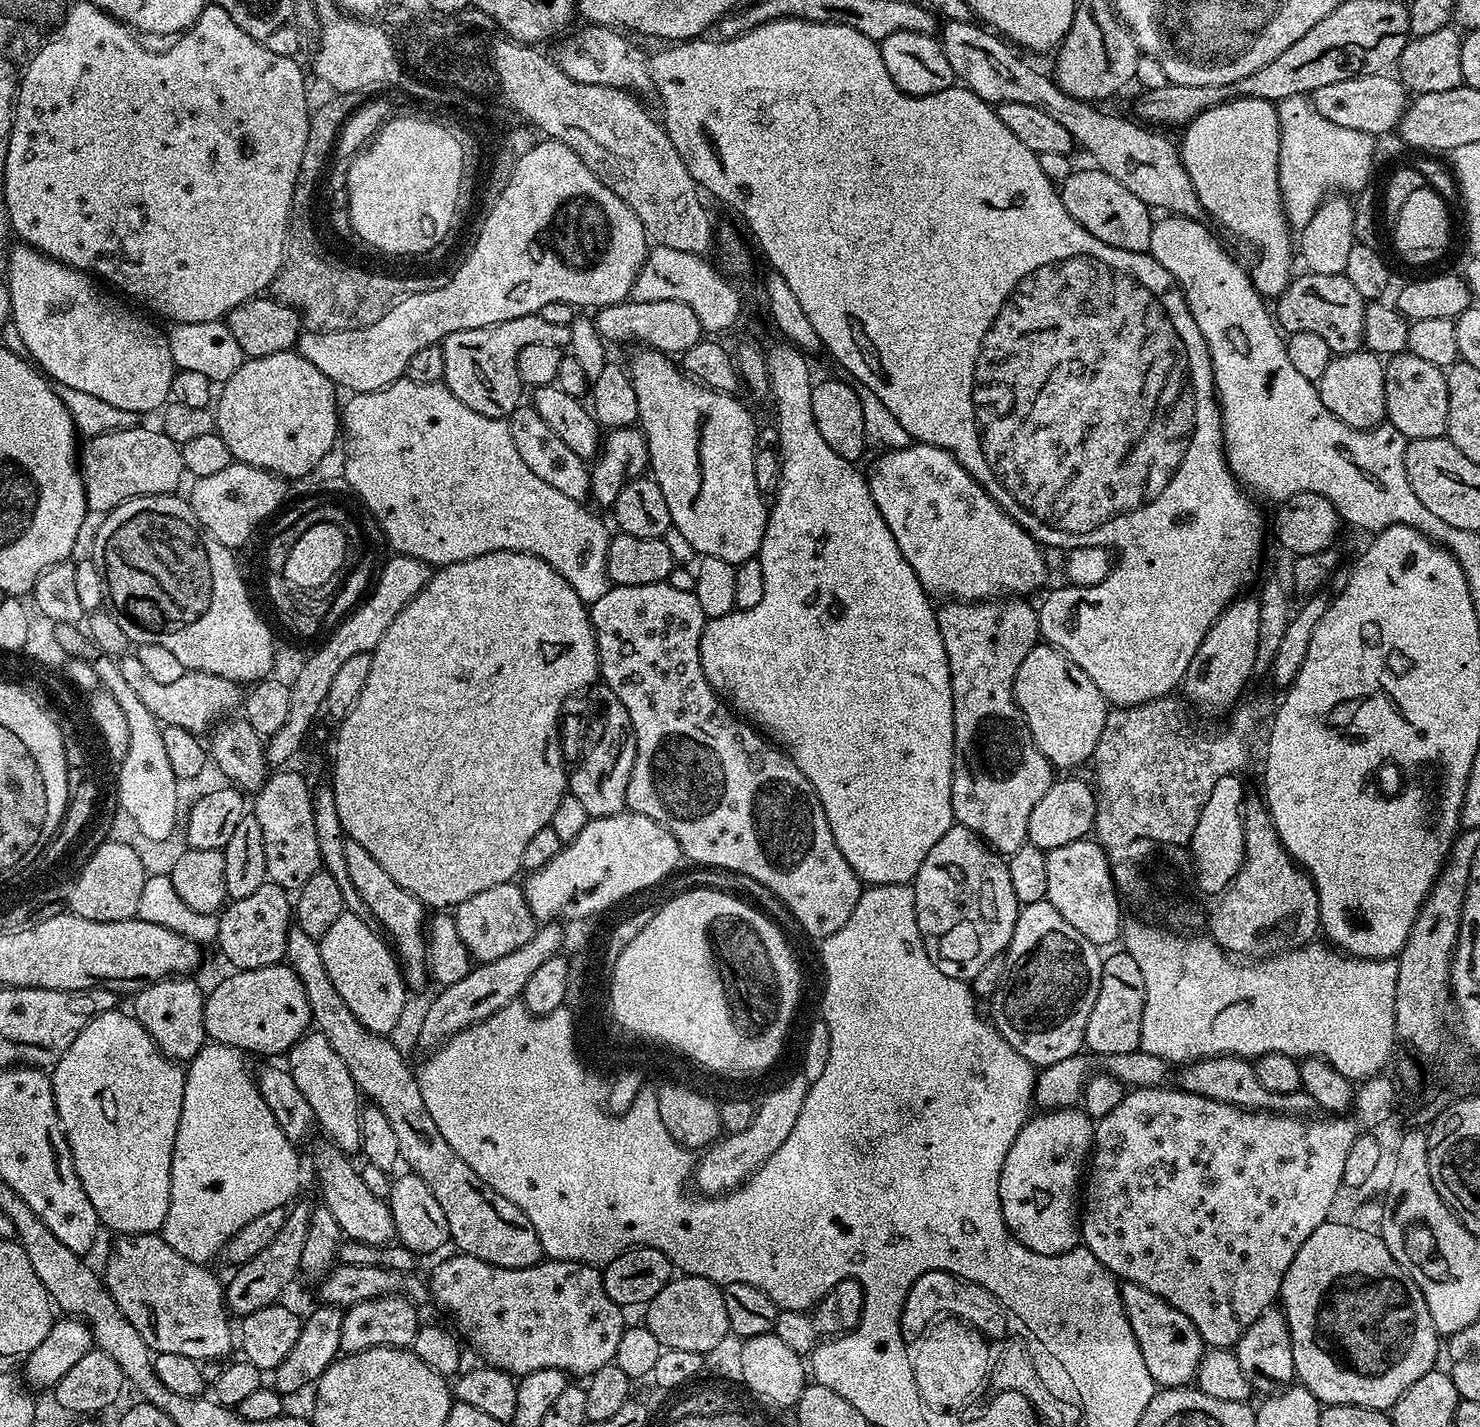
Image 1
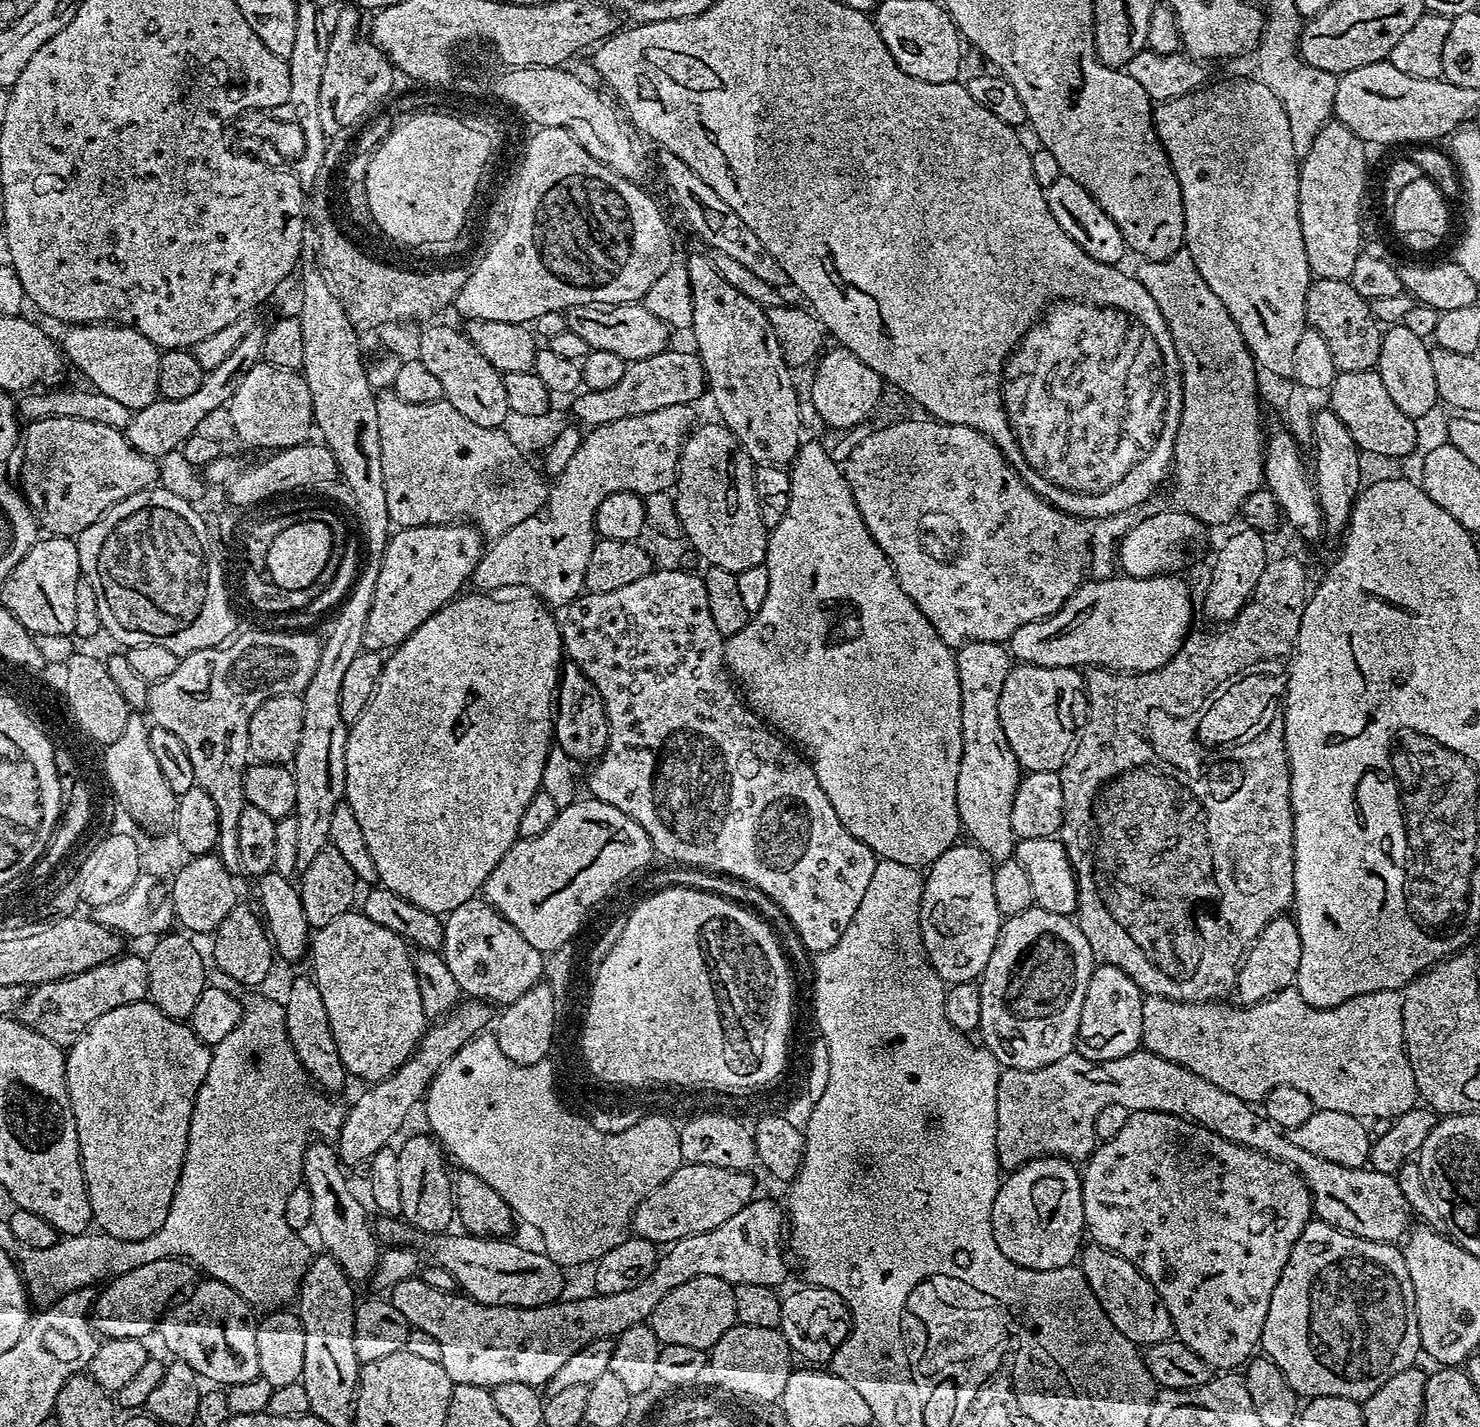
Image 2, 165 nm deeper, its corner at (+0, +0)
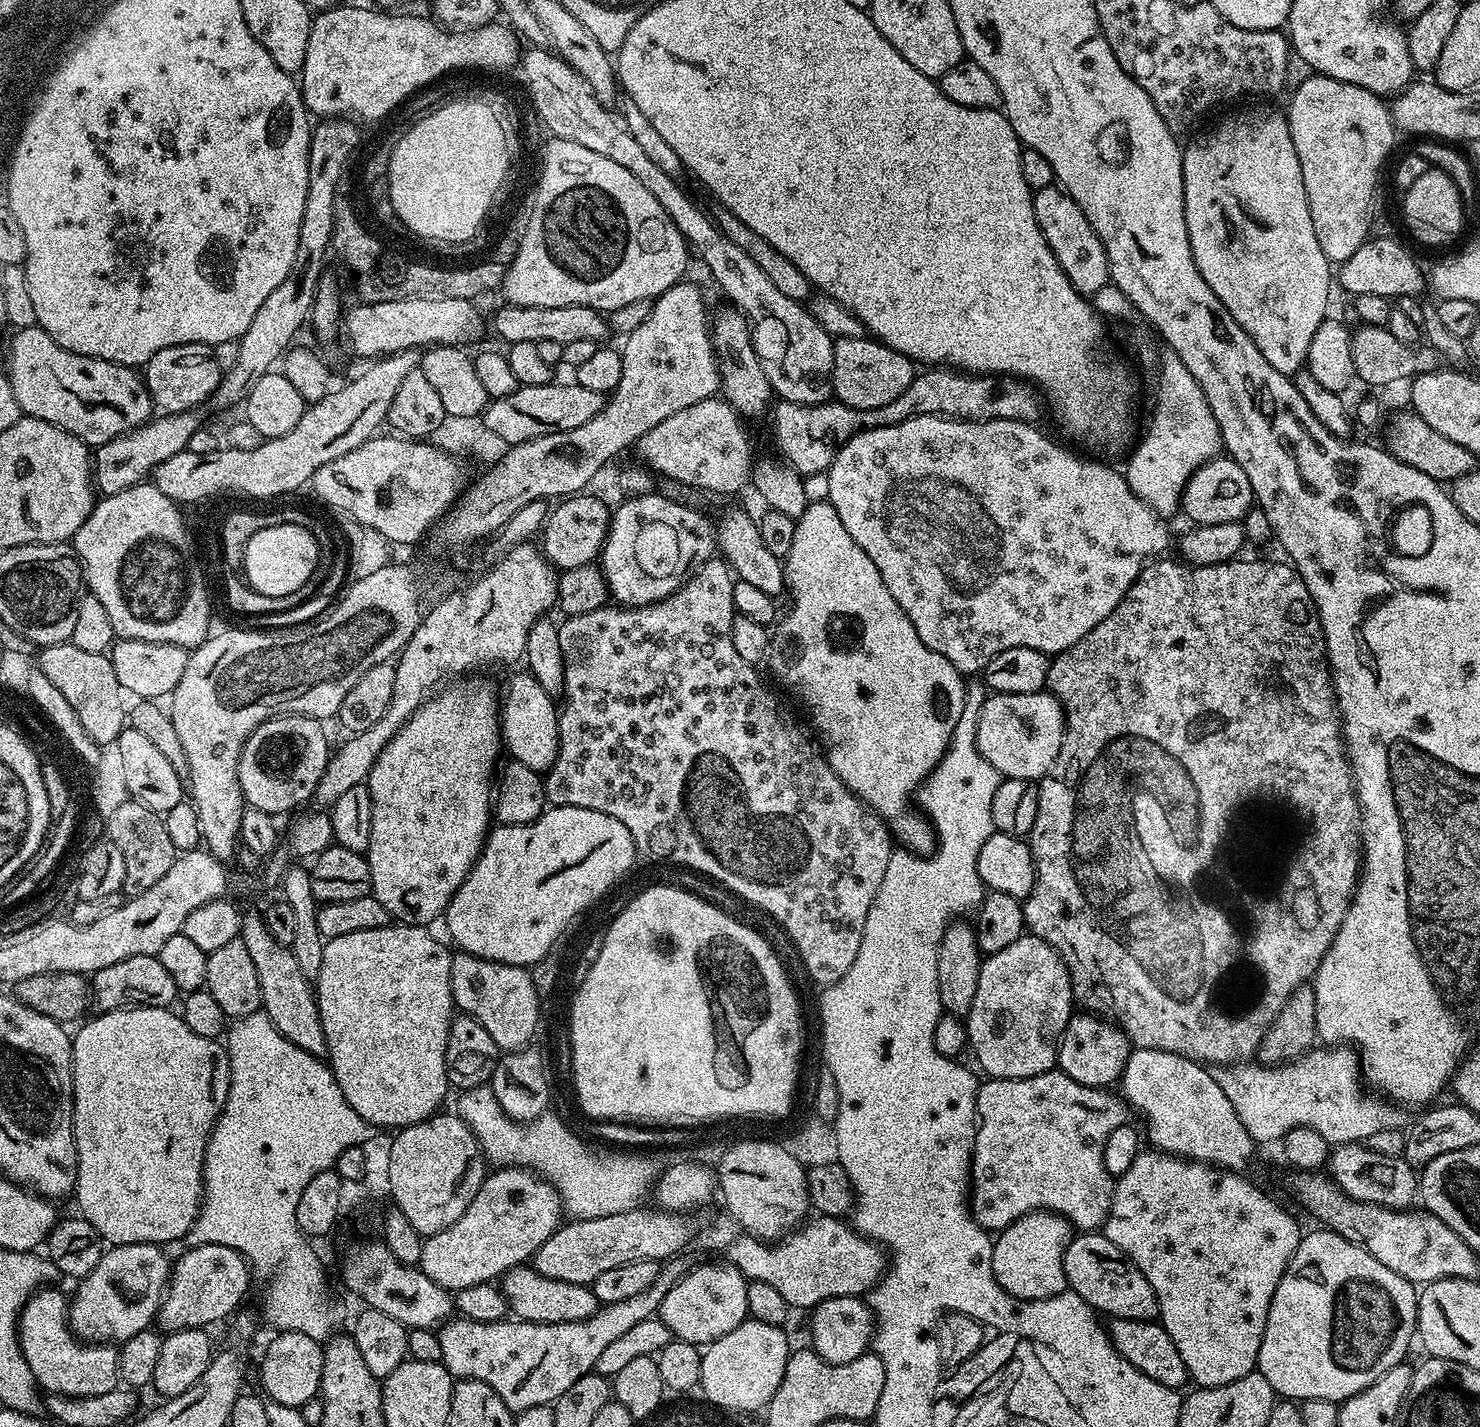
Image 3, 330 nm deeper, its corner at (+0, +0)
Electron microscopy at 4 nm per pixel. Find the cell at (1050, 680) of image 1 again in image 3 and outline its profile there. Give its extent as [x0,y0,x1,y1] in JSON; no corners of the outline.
[976,690,1065,782]

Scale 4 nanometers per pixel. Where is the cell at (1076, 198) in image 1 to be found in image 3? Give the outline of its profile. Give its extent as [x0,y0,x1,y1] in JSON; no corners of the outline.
[1032,186,1110,298]

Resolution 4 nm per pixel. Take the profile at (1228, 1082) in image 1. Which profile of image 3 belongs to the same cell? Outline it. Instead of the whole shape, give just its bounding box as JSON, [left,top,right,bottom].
[1326,1143,1418,1209]

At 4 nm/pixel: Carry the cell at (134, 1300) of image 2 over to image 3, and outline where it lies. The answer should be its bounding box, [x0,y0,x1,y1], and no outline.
[158,1244,250,1332]

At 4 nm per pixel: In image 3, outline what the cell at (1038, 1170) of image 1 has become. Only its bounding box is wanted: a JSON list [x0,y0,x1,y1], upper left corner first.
[992,1210,1074,1300]

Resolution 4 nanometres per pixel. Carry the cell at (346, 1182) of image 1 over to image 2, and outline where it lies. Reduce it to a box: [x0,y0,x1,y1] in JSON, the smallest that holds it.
[374,1218,565,1308]

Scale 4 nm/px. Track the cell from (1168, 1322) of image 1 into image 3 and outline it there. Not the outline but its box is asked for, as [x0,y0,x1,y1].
[1064,1230,1160,1320]

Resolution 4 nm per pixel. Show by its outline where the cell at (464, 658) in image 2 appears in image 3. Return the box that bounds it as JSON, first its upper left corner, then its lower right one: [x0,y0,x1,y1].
[367,674,502,926]

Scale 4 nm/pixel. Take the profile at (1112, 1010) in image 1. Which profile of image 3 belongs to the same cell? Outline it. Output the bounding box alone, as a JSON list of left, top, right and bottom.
[1056,1014,1133,1088]

